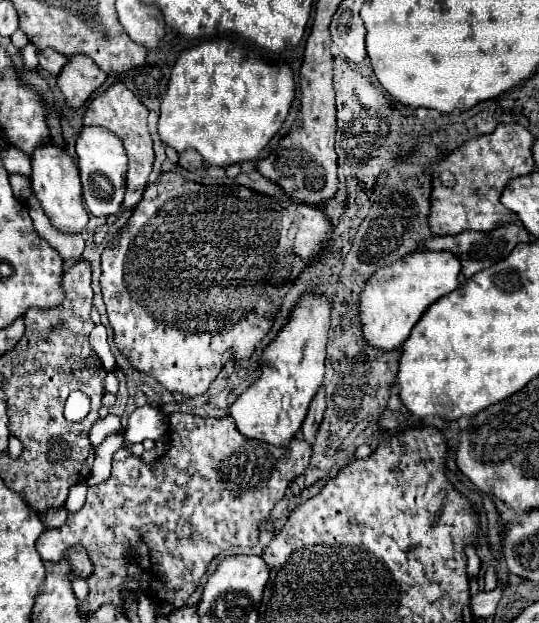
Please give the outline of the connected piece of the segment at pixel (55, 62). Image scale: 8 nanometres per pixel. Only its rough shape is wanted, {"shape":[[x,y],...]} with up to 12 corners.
{"shape":[[44,49],[40,69],[58,77],[68,61],[54,49]]}

